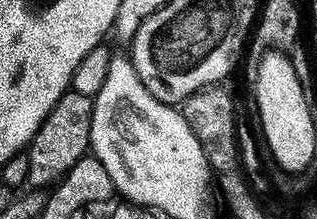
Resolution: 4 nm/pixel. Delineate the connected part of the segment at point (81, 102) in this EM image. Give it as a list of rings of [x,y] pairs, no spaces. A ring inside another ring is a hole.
[[[73,90],[65,92],[60,102],[56,102],[52,114],[30,141],[30,147],[26,152],[29,163],[26,184],[31,189],[49,189],[55,182],[61,181],[70,168],[76,166],[76,162],[91,151],[90,131],[93,113],[94,97]],[[50,183],[52,184],[49,186]]]

